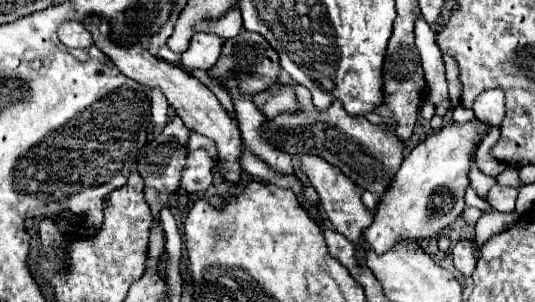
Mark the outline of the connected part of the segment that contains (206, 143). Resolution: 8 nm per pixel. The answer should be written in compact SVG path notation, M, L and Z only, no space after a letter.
M190 133L190 139L188 139L188 149L194 151L194 149L206 149L212 157L212 161L218 165L218 151L216 151L216 145L208 139L208 137L202 137L200 133Z

